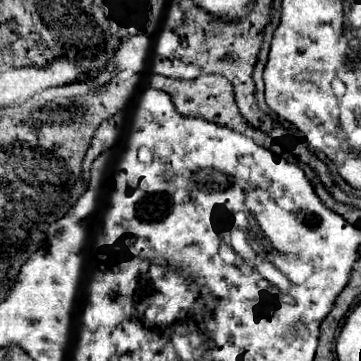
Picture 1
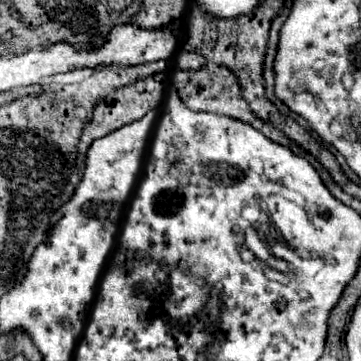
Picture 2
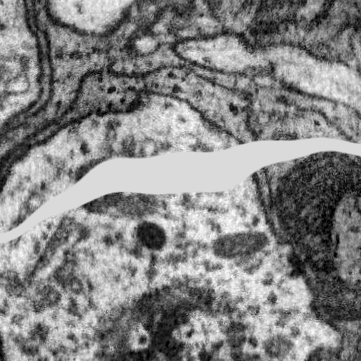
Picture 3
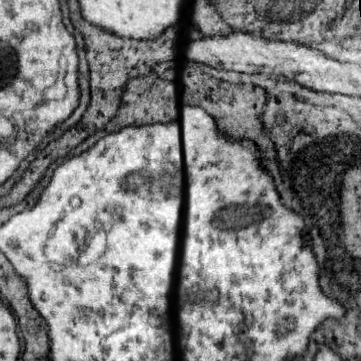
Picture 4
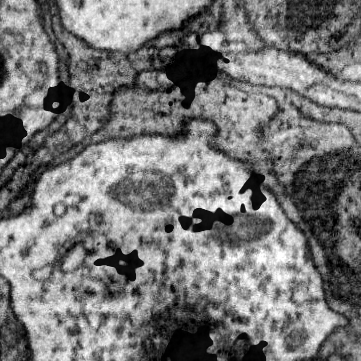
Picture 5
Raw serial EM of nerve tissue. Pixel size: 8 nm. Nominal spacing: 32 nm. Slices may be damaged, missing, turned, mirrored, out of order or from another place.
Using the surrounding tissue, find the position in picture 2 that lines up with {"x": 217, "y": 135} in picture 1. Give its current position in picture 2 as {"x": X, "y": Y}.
{"x": 230, "y": 129}

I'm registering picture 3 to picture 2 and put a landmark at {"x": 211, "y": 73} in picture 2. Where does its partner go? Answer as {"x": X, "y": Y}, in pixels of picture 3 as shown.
{"x": 102, "y": 78}

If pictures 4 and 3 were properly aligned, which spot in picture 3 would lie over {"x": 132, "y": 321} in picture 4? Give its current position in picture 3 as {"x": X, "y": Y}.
{"x": 89, "y": 343}

